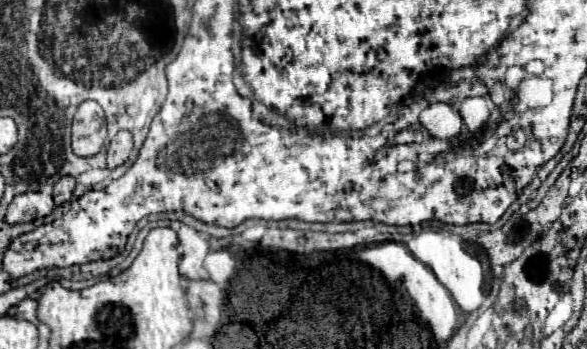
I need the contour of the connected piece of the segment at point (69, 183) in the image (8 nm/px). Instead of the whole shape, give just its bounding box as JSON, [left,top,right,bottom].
[54,176,76,206]

